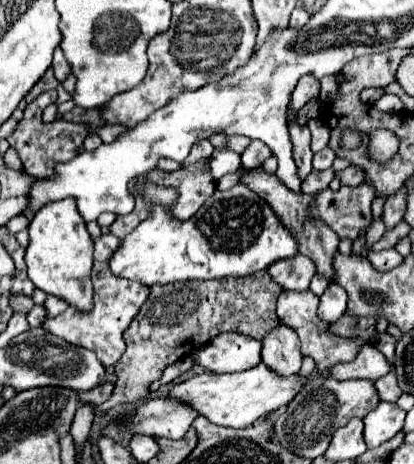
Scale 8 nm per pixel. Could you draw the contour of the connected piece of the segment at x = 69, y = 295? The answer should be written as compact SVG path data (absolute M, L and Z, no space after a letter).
M64 198L42 206L42 210L34 214L28 226L28 234L30 242L24 260L28 266L28 276L36 284L36 288L64 298L70 306L90 310L92 308L90 274L92 274L94 242L88 234L86 222L82 222L82 216L74 206L74 198Z

